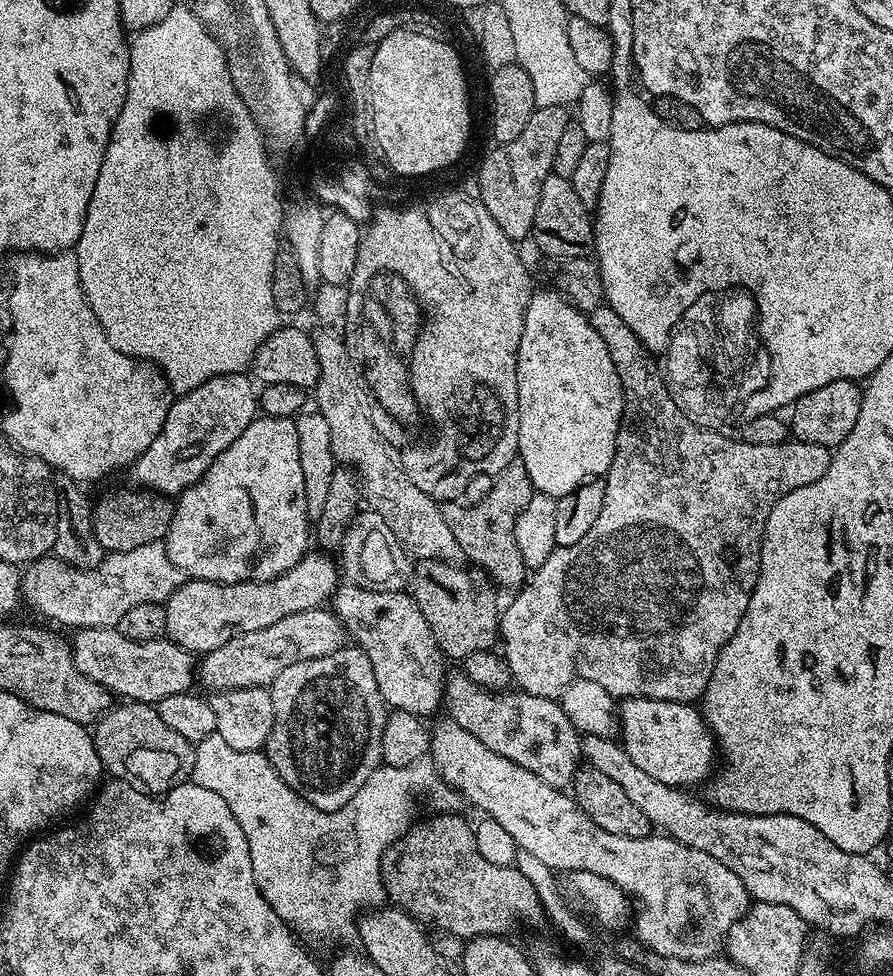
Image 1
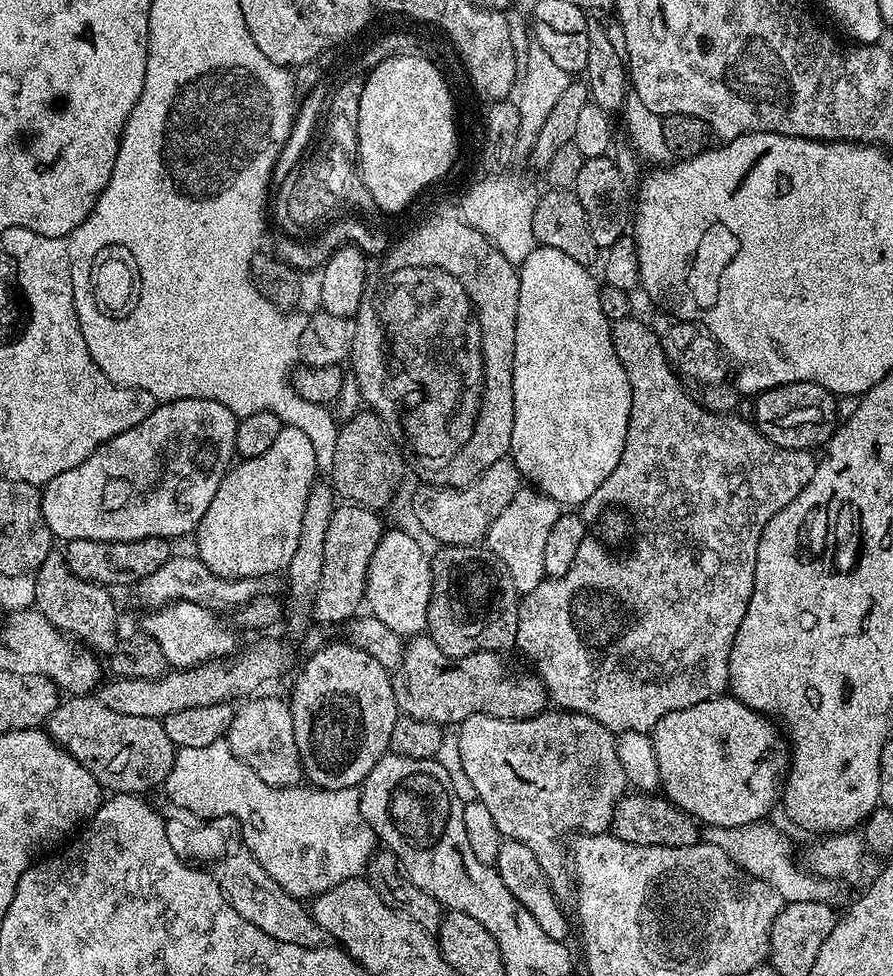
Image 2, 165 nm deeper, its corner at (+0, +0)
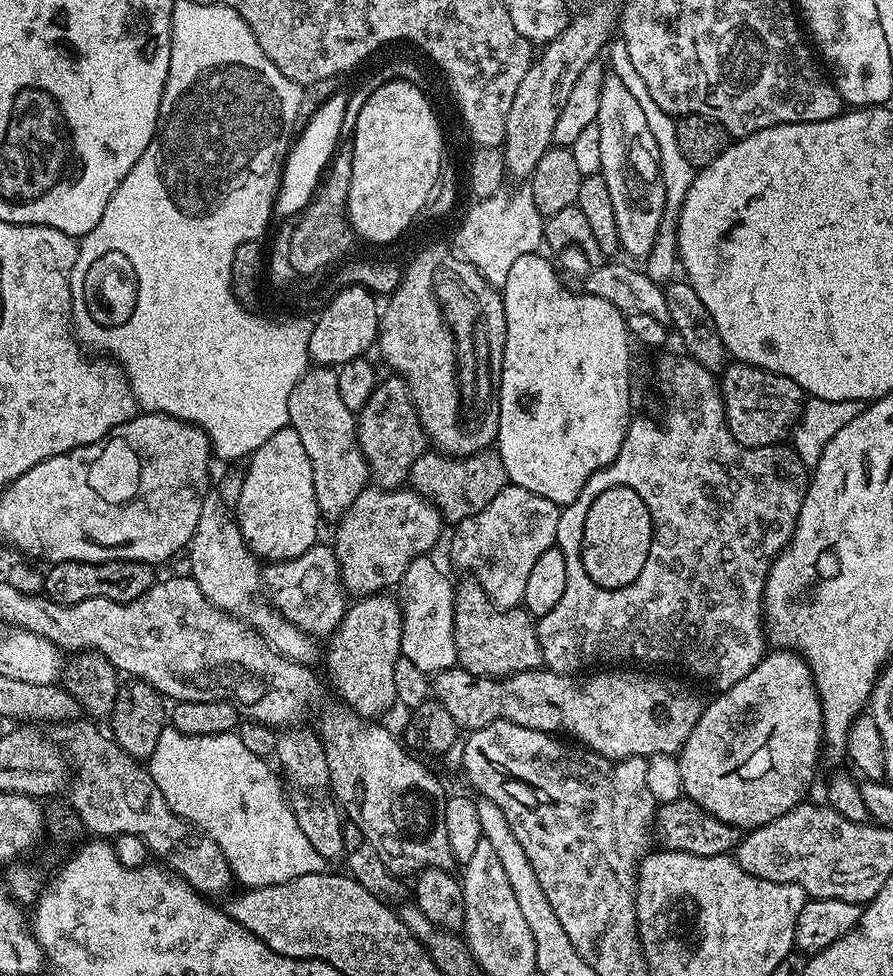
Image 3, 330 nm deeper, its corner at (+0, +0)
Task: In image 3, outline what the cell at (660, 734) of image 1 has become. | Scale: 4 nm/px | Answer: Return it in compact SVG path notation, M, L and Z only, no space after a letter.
M769 651L742 682L713 697L703 705L690 738L686 738L678 753L683 795L714 818L741 830L760 828L782 818L796 804L805 803L816 780L816 763L820 756L822 760L824 715L812 671L800 653Z

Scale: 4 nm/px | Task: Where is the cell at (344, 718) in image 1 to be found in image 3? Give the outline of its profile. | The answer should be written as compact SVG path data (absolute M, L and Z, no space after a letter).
M388 594L366 596L349 603L342 622L328 644L328 676L351 711L365 718L380 718L397 703L394 666L402 653L402 614L400 605Z

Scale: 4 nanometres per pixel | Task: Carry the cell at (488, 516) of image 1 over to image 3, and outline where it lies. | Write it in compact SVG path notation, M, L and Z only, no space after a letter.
M426 450L414 462L407 483L413 492L432 502L441 517L455 526L460 521L478 514L509 483L506 466L502 466L500 453L495 450L476 452L473 456L445 456L439 450Z

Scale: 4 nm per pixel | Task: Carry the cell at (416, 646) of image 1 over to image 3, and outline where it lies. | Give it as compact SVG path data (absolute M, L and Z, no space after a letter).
M457 666L447 668L445 672L435 673L434 696L442 706L446 706L446 710L450 710L450 718L454 718L461 730L475 730L499 718L514 722L518 726L526 726L530 730L563 734L565 737L573 736L568 738L579 742L590 752L605 756L607 760L625 760L635 756L649 758L656 755L675 757L686 738L690 738L690 730L694 730L698 722L702 700L699 700L686 685L679 684L676 680L667 680L664 676L647 676L644 673L647 671L644 670L612 671L616 670L593 671L588 674L593 676L588 676L576 684L575 675L549 672L543 667L500 679L475 676Z

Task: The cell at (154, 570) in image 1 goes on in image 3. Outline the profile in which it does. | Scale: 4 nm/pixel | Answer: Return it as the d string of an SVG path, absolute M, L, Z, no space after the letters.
M323 542L313 544L306 554L293 560L265 563L262 568L262 588L276 611L313 638L331 637L350 603L340 577L336 553Z

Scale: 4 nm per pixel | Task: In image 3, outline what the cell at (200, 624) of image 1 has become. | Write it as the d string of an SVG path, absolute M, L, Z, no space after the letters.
M369 486L362 490L362 494L358 494L358 498L354 498L354 502L348 507L348 511L339 517L337 524L340 525L336 528L334 551L340 567L340 577L345 589L353 597L363 598L383 593L391 584L392 587L399 585L410 562L431 553L431 548L440 540L442 517L440 511L432 505L430 500L413 492L411 487L401 486L387 489Z

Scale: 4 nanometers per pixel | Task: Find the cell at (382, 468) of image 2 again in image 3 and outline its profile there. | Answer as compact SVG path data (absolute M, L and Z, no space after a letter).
M388 374L376 385L374 394L366 402L366 406L356 418L356 433L362 454L368 463L368 471L371 479L382 488L398 488L407 481L414 462L426 451L426 437L424 428L416 413L416 406L412 403L412 391L408 389L408 383L398 374Z

